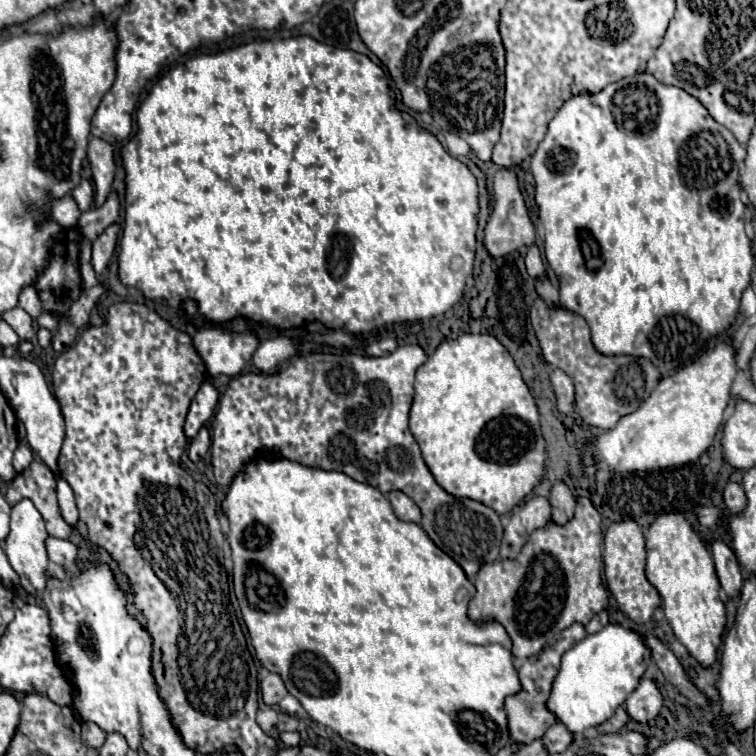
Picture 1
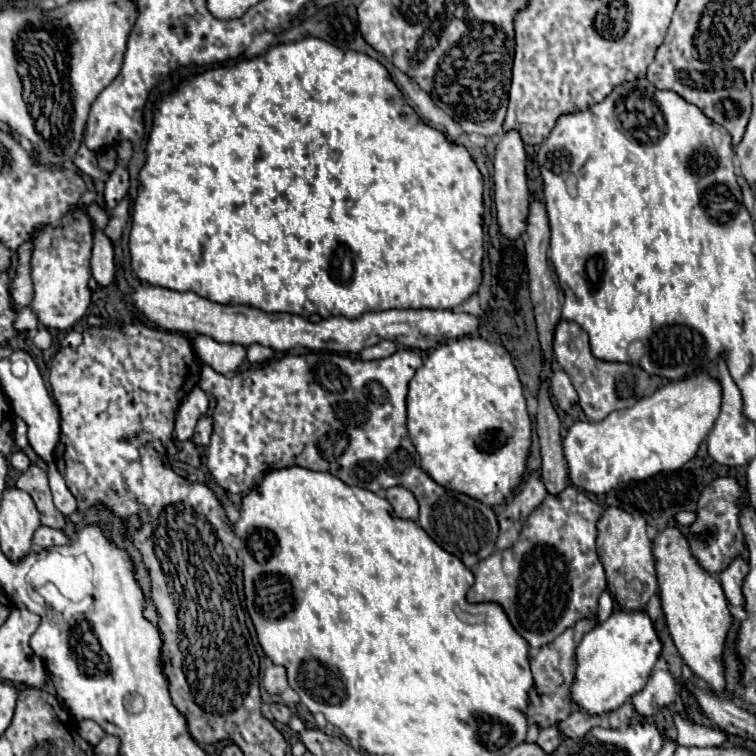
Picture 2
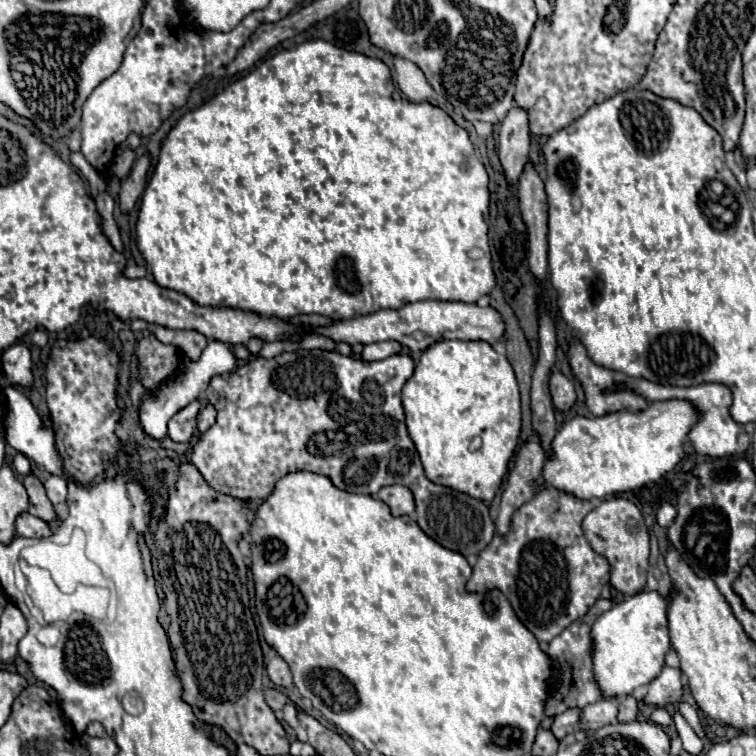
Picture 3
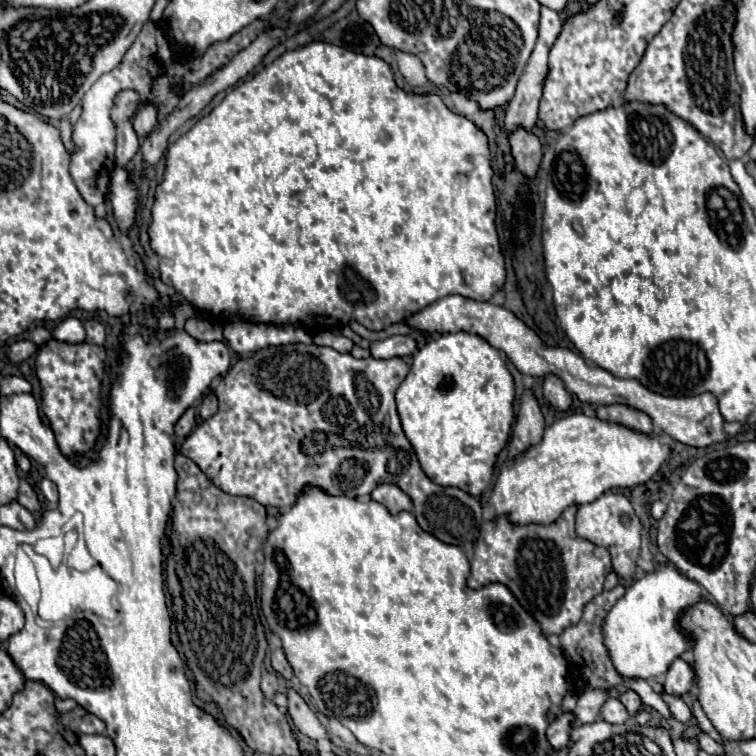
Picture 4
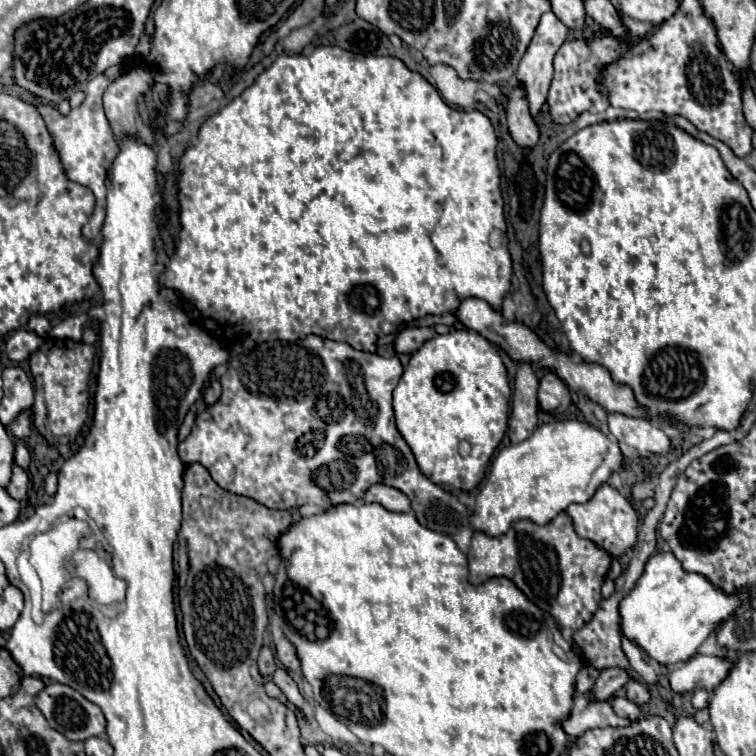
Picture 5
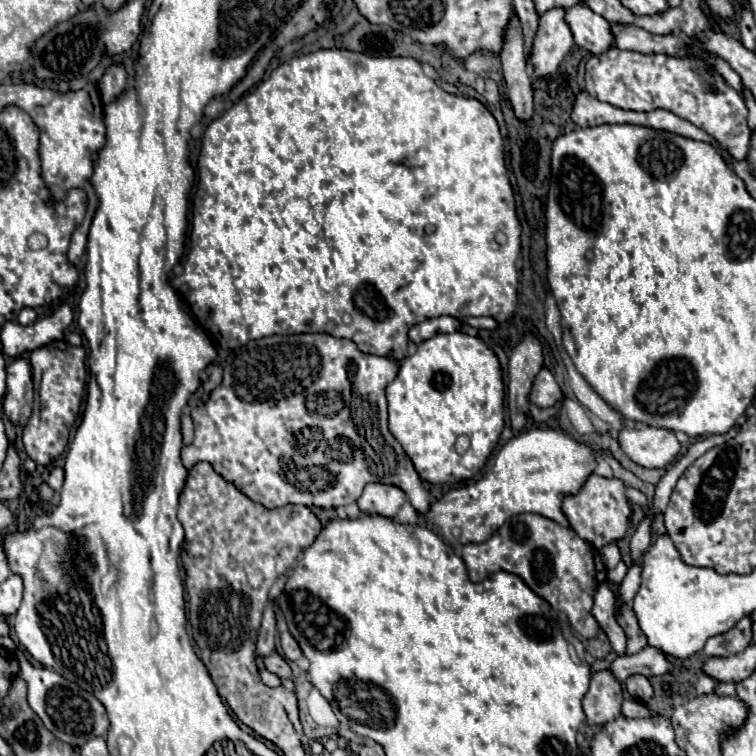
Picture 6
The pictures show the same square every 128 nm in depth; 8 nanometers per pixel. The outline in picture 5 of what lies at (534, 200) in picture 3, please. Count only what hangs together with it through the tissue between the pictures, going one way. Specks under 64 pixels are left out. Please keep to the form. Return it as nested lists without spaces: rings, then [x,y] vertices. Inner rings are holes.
[[[514,84],[510,88],[506,116],[508,116],[508,130],[516,140],[516,144],[520,144],[522,148],[532,148],[538,142],[538,126],[532,114],[528,112],[526,92],[520,84]]]

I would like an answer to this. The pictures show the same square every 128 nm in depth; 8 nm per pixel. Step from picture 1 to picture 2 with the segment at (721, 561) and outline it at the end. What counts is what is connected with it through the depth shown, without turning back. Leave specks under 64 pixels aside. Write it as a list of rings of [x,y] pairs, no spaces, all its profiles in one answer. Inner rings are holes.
[[[734,558],[732,564],[720,572],[720,584],[724,588],[724,594],[732,606],[744,606],[744,594],[742,594],[742,582],[748,574],[748,562],[744,558]]]

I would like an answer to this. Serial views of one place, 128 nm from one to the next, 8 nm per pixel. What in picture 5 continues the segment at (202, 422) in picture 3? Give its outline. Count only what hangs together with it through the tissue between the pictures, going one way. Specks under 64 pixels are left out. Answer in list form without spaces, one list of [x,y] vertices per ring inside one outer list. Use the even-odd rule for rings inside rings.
[[[212,378],[212,380],[208,382],[206,390],[204,390],[204,400],[206,400],[206,404],[208,404],[208,406],[210,406],[210,404],[214,404],[214,402],[220,398],[220,392],[222,392],[220,382],[218,382],[216,378]]]

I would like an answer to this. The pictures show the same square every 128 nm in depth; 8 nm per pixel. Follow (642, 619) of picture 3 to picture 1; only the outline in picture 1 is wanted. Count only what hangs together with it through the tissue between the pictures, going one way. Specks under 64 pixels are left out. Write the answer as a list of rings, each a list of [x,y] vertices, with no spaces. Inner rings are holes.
[[[606,624],[600,632],[588,634],[562,656],[560,672],[552,684],[548,710],[574,734],[606,722],[636,688],[650,658],[644,636],[620,624]]]

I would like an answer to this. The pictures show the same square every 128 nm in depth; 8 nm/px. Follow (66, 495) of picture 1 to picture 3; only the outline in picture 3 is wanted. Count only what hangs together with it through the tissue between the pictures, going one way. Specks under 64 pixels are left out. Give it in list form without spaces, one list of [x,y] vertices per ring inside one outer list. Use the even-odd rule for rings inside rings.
[[[50,476],[46,482],[44,482],[44,488],[46,488],[46,494],[50,498],[52,504],[62,504],[66,502],[66,480],[60,478],[60,476]]]

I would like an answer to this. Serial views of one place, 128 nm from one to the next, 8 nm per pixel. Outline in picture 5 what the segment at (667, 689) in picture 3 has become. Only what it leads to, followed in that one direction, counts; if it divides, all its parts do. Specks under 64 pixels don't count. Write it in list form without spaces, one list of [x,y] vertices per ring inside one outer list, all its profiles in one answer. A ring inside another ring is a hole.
[[[696,654],[670,672],[670,686],[674,692],[692,692],[694,688],[714,692],[714,688],[720,686],[720,680],[728,676],[730,668],[732,660],[728,660],[726,656]]]

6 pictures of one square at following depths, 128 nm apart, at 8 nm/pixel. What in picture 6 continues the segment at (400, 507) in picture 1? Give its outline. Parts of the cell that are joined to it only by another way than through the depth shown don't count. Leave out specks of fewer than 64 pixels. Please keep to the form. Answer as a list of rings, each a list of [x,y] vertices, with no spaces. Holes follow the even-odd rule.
[[[366,484],[362,496],[358,498],[358,506],[366,514],[378,514],[392,518],[400,510],[400,506],[406,502],[406,494],[388,484]]]

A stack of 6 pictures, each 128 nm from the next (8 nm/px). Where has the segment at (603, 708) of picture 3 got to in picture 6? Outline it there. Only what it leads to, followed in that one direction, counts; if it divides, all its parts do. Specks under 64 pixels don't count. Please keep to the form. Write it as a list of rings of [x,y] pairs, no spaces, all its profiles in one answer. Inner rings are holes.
[[[624,700],[622,702],[622,714],[626,718],[648,718],[650,716],[648,708],[638,700]]]

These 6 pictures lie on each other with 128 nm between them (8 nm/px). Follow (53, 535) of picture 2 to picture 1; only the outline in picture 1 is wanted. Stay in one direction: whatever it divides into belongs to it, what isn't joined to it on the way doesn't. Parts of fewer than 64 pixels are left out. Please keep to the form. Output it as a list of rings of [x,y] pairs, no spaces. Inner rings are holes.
[[[48,536],[46,552],[48,552],[48,560],[62,566],[64,570],[72,570],[74,564],[76,564],[76,552],[78,550],[70,540]]]

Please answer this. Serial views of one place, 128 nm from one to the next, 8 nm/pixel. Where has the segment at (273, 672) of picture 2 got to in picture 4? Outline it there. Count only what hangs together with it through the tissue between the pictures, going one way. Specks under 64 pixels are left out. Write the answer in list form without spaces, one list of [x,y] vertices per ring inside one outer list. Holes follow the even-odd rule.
[[[276,648],[276,650],[272,652],[272,668],[274,668],[280,676],[284,676],[286,680],[290,680],[290,678],[294,676],[292,666],[288,664],[286,654],[284,654],[284,650],[282,650],[282,648]]]

